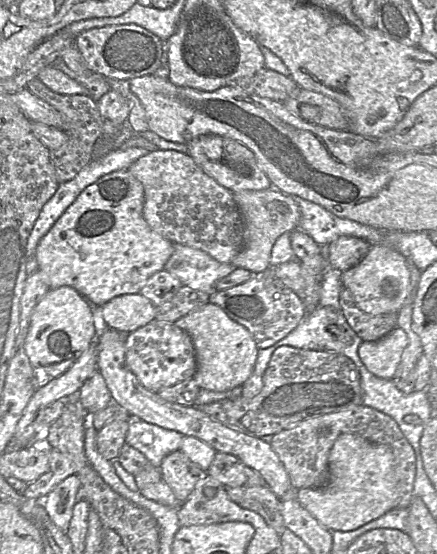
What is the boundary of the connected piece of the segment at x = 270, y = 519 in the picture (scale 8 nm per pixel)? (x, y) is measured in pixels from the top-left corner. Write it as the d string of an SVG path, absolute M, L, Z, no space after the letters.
M268 486L226 487L226 493L238 506L259 514L280 536L286 530L281 499Z

